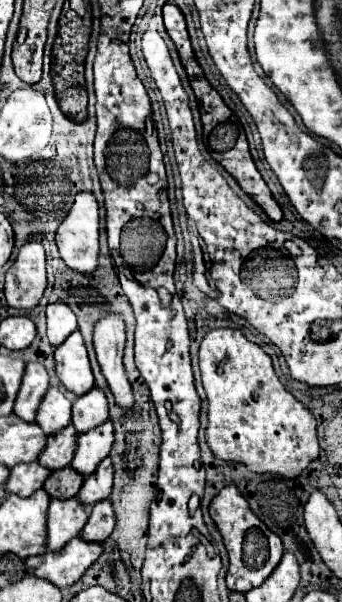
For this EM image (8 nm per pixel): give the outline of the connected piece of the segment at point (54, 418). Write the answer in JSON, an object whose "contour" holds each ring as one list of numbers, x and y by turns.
{"contour":[[51,386,37,410,37,424,49,436,71,424,71,400,61,388]]}

